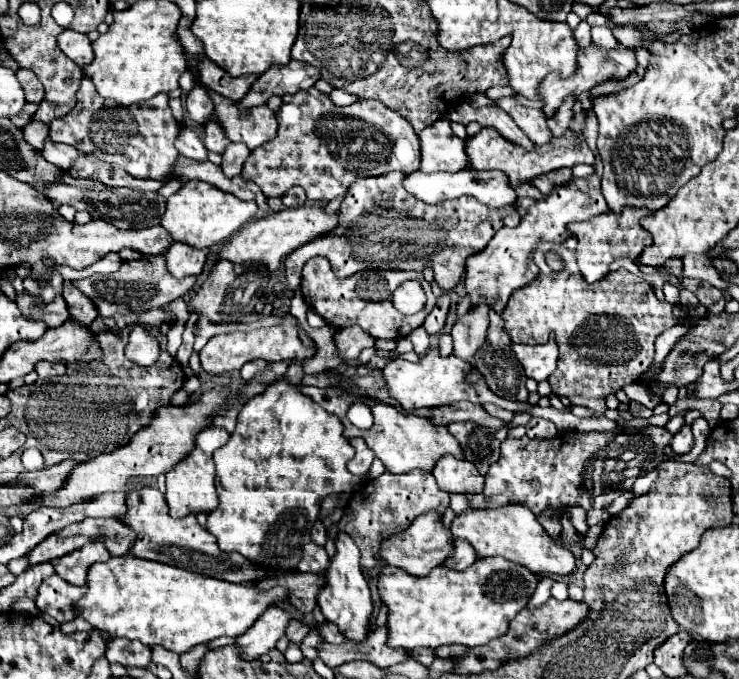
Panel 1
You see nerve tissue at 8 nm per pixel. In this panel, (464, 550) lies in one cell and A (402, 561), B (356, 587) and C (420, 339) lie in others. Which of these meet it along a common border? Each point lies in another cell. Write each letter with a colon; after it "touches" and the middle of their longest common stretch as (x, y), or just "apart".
A: touches (453, 551)
B: apart
C: apart

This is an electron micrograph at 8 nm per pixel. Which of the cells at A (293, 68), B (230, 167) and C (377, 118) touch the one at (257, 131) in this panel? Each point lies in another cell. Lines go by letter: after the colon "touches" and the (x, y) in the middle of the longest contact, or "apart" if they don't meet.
A: touches (249, 107)
B: touches (242, 143)
C: touches (272, 138)

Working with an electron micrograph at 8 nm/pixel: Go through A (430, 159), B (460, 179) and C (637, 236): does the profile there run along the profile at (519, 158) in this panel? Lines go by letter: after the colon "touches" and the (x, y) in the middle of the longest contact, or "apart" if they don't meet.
A: touches (467, 153)
B: touches (495, 169)
C: apart

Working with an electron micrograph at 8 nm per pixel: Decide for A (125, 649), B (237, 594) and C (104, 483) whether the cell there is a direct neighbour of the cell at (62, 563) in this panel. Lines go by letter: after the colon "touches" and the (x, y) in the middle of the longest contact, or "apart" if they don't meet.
A: apart
B: touches (93, 564)
C: apart

